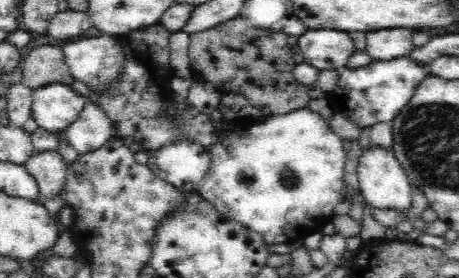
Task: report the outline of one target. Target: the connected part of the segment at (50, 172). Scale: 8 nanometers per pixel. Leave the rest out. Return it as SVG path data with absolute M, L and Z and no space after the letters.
M56 150L35 152L24 164L25 169L36 179L39 196L48 198L59 194L64 186L67 163Z

